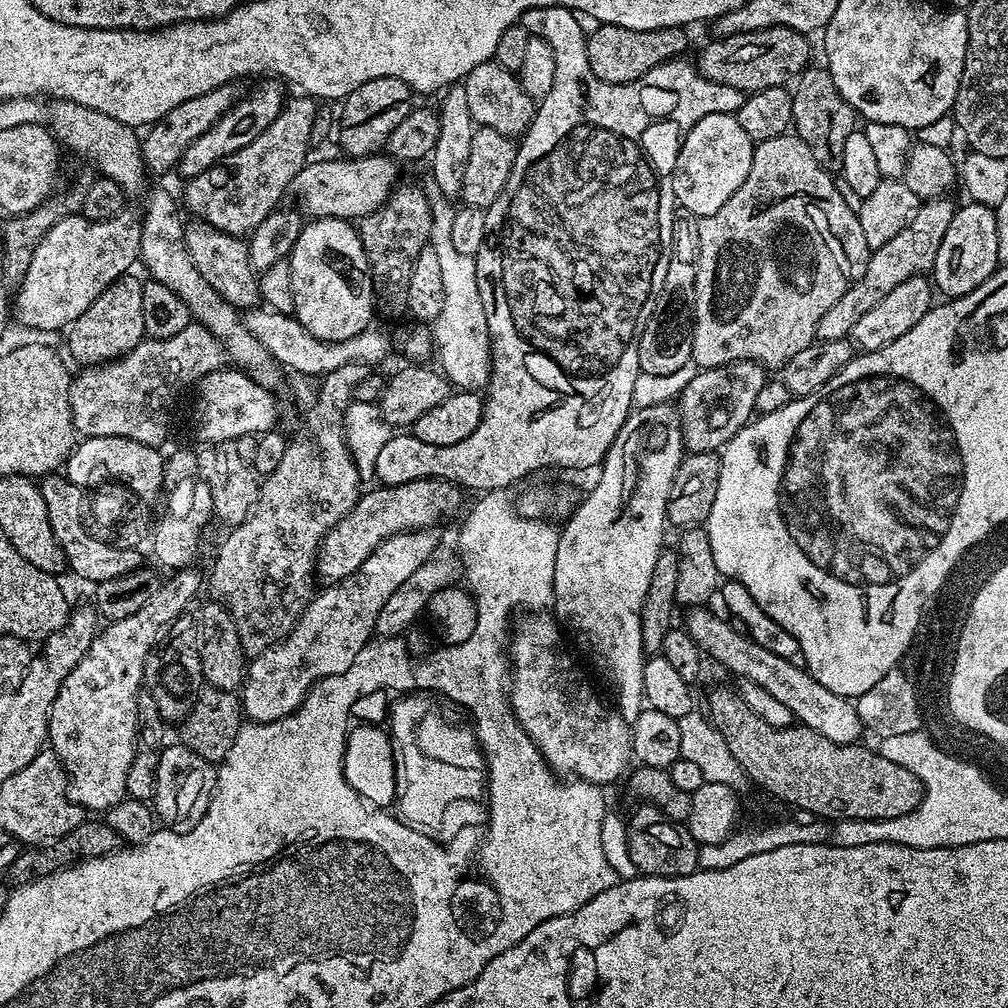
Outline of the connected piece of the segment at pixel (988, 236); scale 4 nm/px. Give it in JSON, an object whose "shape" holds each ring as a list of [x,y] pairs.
{"shape":[[[961,203],[954,218],[950,218],[950,227],[938,246],[938,254],[932,263],[931,279],[935,287],[945,292],[945,297],[965,296],[974,291],[986,278],[996,273],[1002,261],[998,254],[998,222],[993,209],[985,204]]]}

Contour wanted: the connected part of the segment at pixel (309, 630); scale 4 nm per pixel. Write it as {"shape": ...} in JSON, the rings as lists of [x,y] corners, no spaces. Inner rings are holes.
{"shape":[[[400,532],[397,536],[389,536],[387,540],[377,546],[358,570],[354,570],[349,576],[335,581],[324,593],[313,595],[300,620],[292,628],[292,633],[284,637],[278,644],[262,653],[260,656],[251,657],[246,668],[246,675],[242,685],[242,712],[249,721],[257,724],[269,724],[280,720],[283,716],[295,712],[312,686],[327,676],[340,676],[346,670],[350,670],[350,662],[358,658],[358,650],[367,646],[373,639],[378,614],[382,606],[386,606],[390,594],[418,570],[433,555],[431,535],[419,532]]]}

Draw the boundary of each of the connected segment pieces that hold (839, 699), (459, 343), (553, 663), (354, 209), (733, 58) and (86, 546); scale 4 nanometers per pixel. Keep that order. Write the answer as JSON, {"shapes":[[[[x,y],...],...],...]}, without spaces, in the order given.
{"shapes":[[[[711,607],[687,609],[688,624],[686,630],[690,638],[700,647],[701,653],[712,660],[717,660],[722,667],[741,681],[757,683],[779,702],[793,712],[795,719],[801,725],[839,744],[854,744],[861,739],[862,725],[860,716],[856,713],[856,705],[849,697],[834,694],[834,690],[826,690],[822,682],[818,682],[808,672],[808,669],[796,660],[782,658],[774,650],[766,650],[764,644],[756,644],[751,636],[732,630],[729,621],[723,615],[715,616]]],[[[454,247],[441,251],[439,258],[444,287],[444,305],[440,313],[444,320],[438,317],[434,322],[434,352],[440,355],[439,367],[457,389],[480,390],[488,383],[492,343],[488,337],[482,294],[478,294],[478,264],[472,256],[464,256]]],[[[540,610],[528,614],[520,625],[515,625],[510,636],[510,703],[516,721],[538,746],[553,772],[564,778],[585,780],[591,784],[609,786],[620,775],[629,771],[628,760],[633,759],[632,730],[629,721],[620,717],[615,707],[604,705],[604,700],[592,689],[576,660],[563,648],[564,636],[555,615]]],[[[373,154],[343,159],[316,161],[313,159],[305,163],[302,171],[293,178],[290,196],[300,203],[299,211],[305,217],[336,216],[340,220],[352,222],[379,210],[389,200],[398,184],[396,180],[398,164],[392,156]]],[[[782,26],[712,38],[700,52],[698,67],[710,82],[734,86],[734,90],[745,94],[766,90],[770,86],[784,86],[789,83],[788,79],[791,81],[809,67],[808,40],[805,33]]],[[[49,474],[39,481],[42,498],[46,498],[46,514],[50,518],[50,530],[54,530],[58,546],[64,552],[65,565],[76,576],[84,580],[99,582],[118,578],[127,572],[141,567],[140,552],[134,548],[116,548],[112,544],[102,542],[88,533],[82,519],[82,505],[86,500],[85,489],[68,480],[64,474]]]]}

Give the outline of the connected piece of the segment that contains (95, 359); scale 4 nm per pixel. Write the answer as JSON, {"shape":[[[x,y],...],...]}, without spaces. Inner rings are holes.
{"shape":[[[132,274],[119,276],[82,314],[73,324],[66,329],[68,335],[67,355],[80,363],[80,366],[95,366],[107,364],[119,356],[125,356],[134,346],[145,339],[144,319],[142,318],[142,290],[144,284],[136,281]]]}

